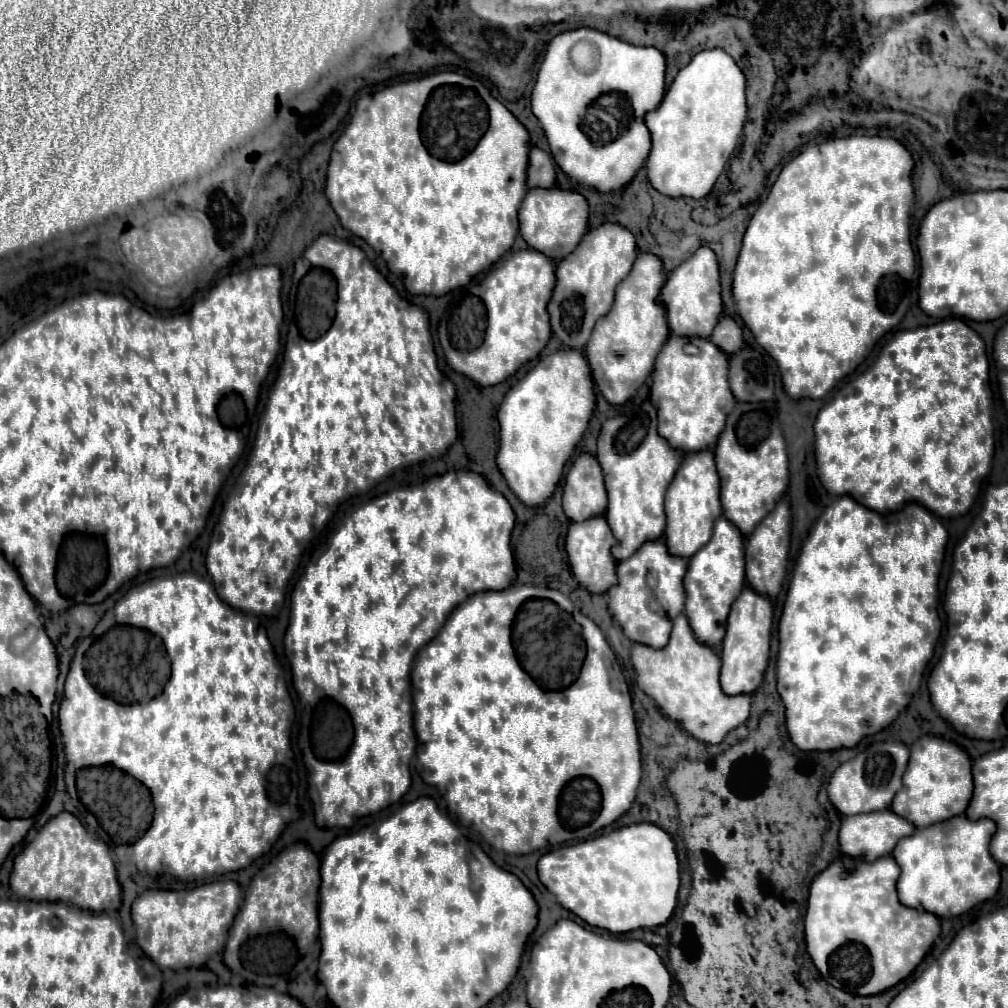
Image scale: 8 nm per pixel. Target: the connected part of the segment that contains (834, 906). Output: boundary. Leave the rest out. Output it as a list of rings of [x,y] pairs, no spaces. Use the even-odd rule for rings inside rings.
[[[891,855],[875,861],[837,857],[811,883],[805,915],[807,951],[819,973],[835,987],[853,995],[877,995],[903,981],[931,949],[941,933],[941,921],[929,913],[905,907],[897,897],[899,865]],[[859,943],[863,947],[847,947]]]

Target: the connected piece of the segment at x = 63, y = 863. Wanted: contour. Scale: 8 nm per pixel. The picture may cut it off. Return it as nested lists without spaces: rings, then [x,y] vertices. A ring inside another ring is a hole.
[[[63,811],[57,817],[49,819],[47,825],[37,833],[37,837],[15,857],[13,873],[11,873],[11,889],[27,899],[39,899],[39,901],[61,901],[67,905],[75,905],[87,911],[107,911],[117,913],[121,907],[121,885],[117,881],[117,869],[113,861],[113,853],[107,847],[105,841],[95,839],[83,823]]]

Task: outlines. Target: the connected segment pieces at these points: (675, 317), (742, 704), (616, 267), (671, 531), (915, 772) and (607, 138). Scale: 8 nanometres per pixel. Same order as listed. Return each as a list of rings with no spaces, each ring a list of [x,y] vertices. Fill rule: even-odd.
[[[699,247],[689,259],[685,259],[677,269],[673,269],[661,291],[659,301],[667,307],[667,321],[671,333],[709,337],[719,317],[723,315],[719,261],[715,251],[711,247]]]
[[[681,613],[665,647],[653,649],[643,643],[633,643],[631,661],[637,671],[637,685],[653,697],[661,713],[679,721],[687,733],[703,743],[721,743],[723,737],[747,721],[751,709],[751,695],[727,695],[719,683],[721,655],[713,645],[697,641],[687,615]]]
[[[603,223],[599,227],[589,229],[581,239],[579,247],[571,255],[561,259],[561,263],[557,263],[557,285],[547,305],[547,311],[551,315],[551,331],[563,343],[563,347],[583,349],[587,345],[587,339],[599,315],[603,315],[603,311],[611,307],[615,287],[631,271],[637,253],[639,249],[629,229],[619,223]]]
[[[709,449],[687,453],[675,479],[671,481],[665,495],[665,513],[667,513],[667,543],[671,543],[671,551],[679,551],[683,557],[691,557],[699,551],[713,533],[713,523],[723,513],[719,501],[719,475],[715,467],[715,455]]]
[[[923,735],[911,745],[911,763],[903,775],[903,789],[895,795],[891,809],[917,827],[927,827],[931,823],[951,819],[951,815],[965,813],[971,795],[973,777],[967,751],[943,737]]]
[[[579,27],[573,31],[565,31],[561,35],[555,35],[551,39],[551,43],[545,51],[545,57],[541,61],[541,67],[537,71],[537,81],[535,81],[533,95],[531,95],[531,109],[547,135],[555,163],[577,183],[591,185],[591,187],[607,193],[607,191],[615,191],[615,189],[627,185],[635,177],[639,167],[645,163],[645,159],[651,151],[651,137],[643,123],[643,117],[645,117],[645,113],[659,107],[663,93],[665,93],[665,57],[659,49],[655,49],[651,45],[649,47],[631,45],[631,43],[627,43],[619,37],[607,35],[603,31],[597,31],[591,27]],[[583,39],[593,41],[601,49],[599,67],[593,73],[581,73],[569,59],[571,47]],[[609,91],[621,91],[621,95],[623,95],[623,107],[613,109],[613,123],[605,125],[603,121],[585,121],[587,107],[591,107],[591,101]]]

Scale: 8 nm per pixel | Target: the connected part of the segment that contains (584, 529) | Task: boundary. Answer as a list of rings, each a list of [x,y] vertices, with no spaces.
[[[603,515],[591,517],[579,523],[573,523],[567,533],[567,555],[569,555],[569,565],[575,575],[575,579],[587,587],[591,593],[605,593],[609,587],[617,583],[617,561],[611,555],[615,539],[611,533],[611,527]]]

